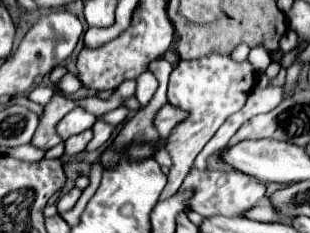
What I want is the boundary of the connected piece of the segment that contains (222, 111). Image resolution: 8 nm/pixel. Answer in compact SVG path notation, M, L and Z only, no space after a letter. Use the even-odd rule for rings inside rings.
M211 52L197 60L181 60L175 66L175 70L171 72L171 80L169 80L167 100L171 106L187 112L187 118L181 120L165 140L165 148L173 160L173 166L169 170L161 200L173 196L181 188L183 178L187 176L189 168L193 166L193 160L203 150L203 146L213 138L217 128L231 114L239 112L245 106L249 92L257 84L257 76L259 74L253 70L253 64L249 60L237 62L237 60L233 60L231 52L229 54Z

